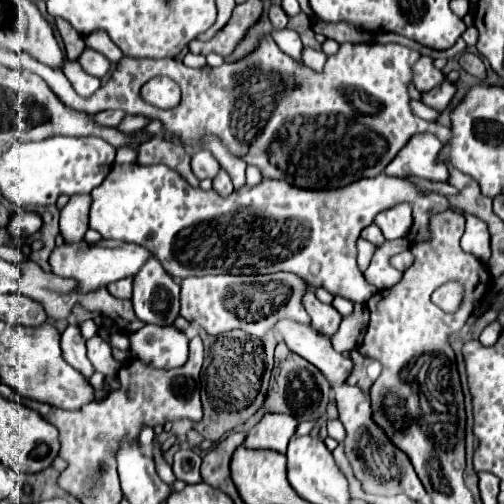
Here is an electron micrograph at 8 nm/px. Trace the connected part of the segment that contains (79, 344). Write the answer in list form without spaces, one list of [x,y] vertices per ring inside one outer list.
[[[68,326],[62,332],[62,352],[64,358],[70,366],[74,366],[78,372],[82,372],[86,378],[92,376],[94,366],[90,364],[90,360],[86,358],[86,340],[80,334],[78,326]]]

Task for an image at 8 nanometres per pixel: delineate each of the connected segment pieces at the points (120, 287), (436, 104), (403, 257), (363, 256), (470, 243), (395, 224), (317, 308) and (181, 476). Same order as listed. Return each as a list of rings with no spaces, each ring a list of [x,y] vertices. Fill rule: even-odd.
[[[122,278],[122,280],[116,280],[114,284],[108,286],[110,294],[116,296],[116,298],[130,298],[130,292],[132,292],[132,278]]]
[[[444,80],[444,82],[438,84],[436,88],[432,88],[432,90],[428,90],[428,92],[422,92],[422,102],[424,102],[426,106],[434,108],[434,110],[444,110],[444,108],[450,104],[450,100],[452,100],[454,90],[456,90],[456,88],[454,88],[448,80]]]
[[[406,250],[400,254],[393,256],[390,263],[398,270],[404,272],[414,262],[414,256],[410,250]]]
[[[364,238],[358,240],[358,266],[360,266],[362,272],[368,268],[368,264],[370,264],[370,260],[372,260],[376,248],[378,248],[376,244],[372,244],[372,242],[364,240]]]
[[[466,214],[461,247],[465,252],[478,256],[478,260],[482,260],[484,264],[490,258],[490,234],[488,234],[486,224],[482,220],[476,220],[476,216]]]
[[[396,204],[388,210],[376,214],[374,224],[382,230],[386,240],[398,240],[412,228],[412,206],[410,204]]]
[[[308,288],[306,294],[302,296],[302,306],[306,308],[306,312],[312,318],[312,324],[318,332],[322,332],[326,336],[332,336],[338,330],[338,326],[342,322],[342,316],[330,304],[322,304],[314,296],[312,288]]]
[[[180,449],[174,454],[174,476],[186,484],[202,480],[200,466],[202,458],[193,449]]]

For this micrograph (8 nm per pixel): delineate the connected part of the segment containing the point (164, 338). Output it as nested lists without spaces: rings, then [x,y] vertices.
[[[146,324],[130,336],[130,354],[156,368],[178,368],[188,356],[188,338],[174,326]]]

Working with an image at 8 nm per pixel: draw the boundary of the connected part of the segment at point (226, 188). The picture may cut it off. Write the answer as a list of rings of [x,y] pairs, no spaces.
[[[220,168],[220,172],[214,176],[212,184],[214,184],[214,190],[216,190],[216,192],[220,192],[222,196],[228,196],[228,194],[234,190],[232,180],[230,180],[230,176],[228,176],[228,172],[226,172],[224,168]]]

